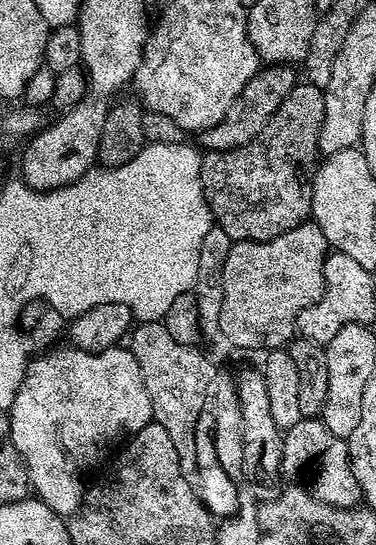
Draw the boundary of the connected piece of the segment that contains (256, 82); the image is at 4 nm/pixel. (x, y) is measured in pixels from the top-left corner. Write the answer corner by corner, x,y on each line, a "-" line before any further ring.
280,63
275,67
268,67
257,72
255,77
248,80
246,87
242,87
238,99
234,99
234,103
230,103
230,111
226,111
223,119
214,123
214,127
199,130
199,148
210,153
230,151
234,147
242,147
246,143
250,143
250,139
256,138
262,131
262,127
266,127
266,123
270,123
270,119
274,115
274,111
278,111
282,99
286,99
286,95
290,95
292,88
297,85
298,77
292,69
295,68
291,64

